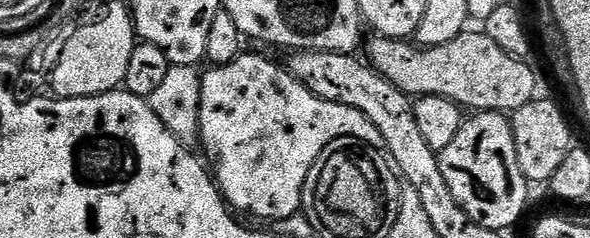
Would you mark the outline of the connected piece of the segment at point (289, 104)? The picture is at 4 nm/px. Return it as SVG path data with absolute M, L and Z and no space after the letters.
M241 53L234 61L230 61L230 65L225 67L209 66L203 72L200 80L200 134L199 142L204 142L204 147L208 150L210 158L216 162L216 171L214 167L214 179L220 188L220 194L224 197L224 202L228 204L233 212L245 211L248 215L253 215L256 219L277 219L283 221L289 219L291 215L297 214L298 211L298 193L303 192L304 182L310 173L310 169L314 165L314 161L318 161L318 157L322 153L322 149L326 149L326 145L330 145L330 141L338 141L339 139L351 139L355 137L360 143L365 143L367 147L383 148L382 133L374 125L374 121L370 121L370 117L366 117L362 113L358 113L358 109L354 109L350 105L338 105L334 101L326 101L322 97L318 97L314 93L310 93L310 89L306 89L304 85L296 80L287 66L271 63L268 59L263 59L260 55L248 55Z

